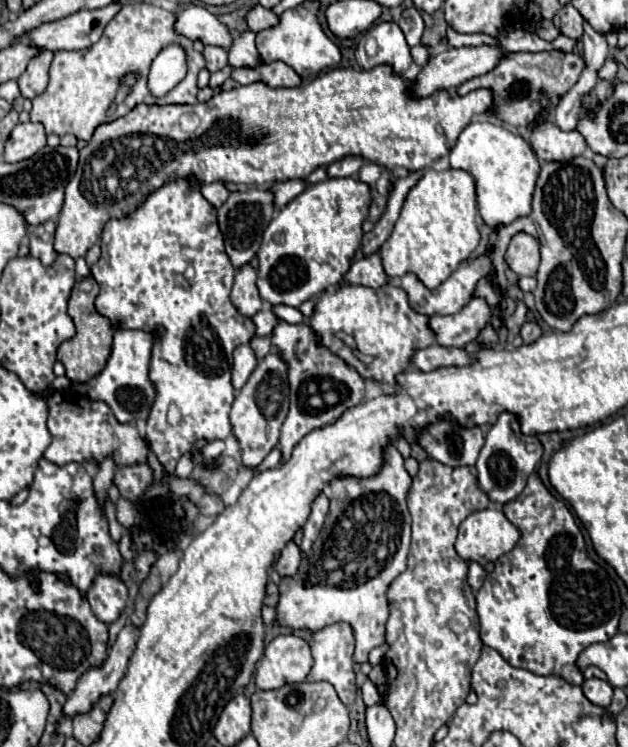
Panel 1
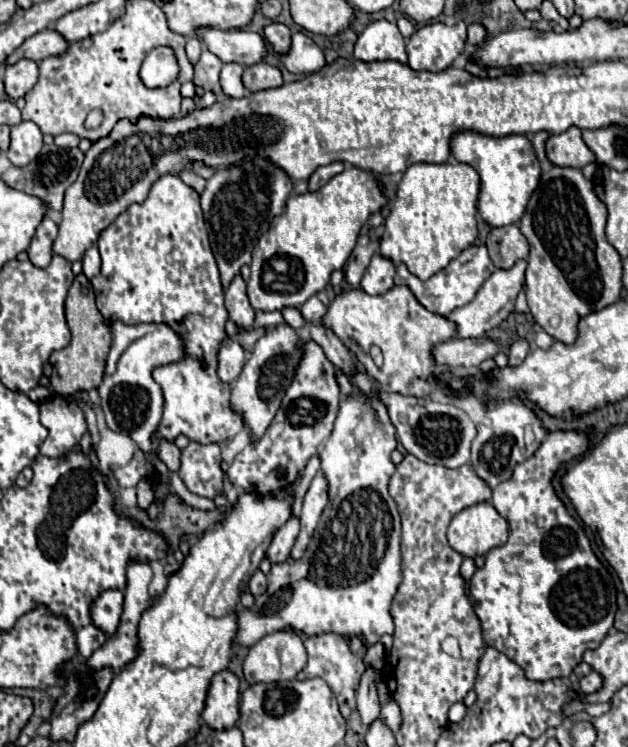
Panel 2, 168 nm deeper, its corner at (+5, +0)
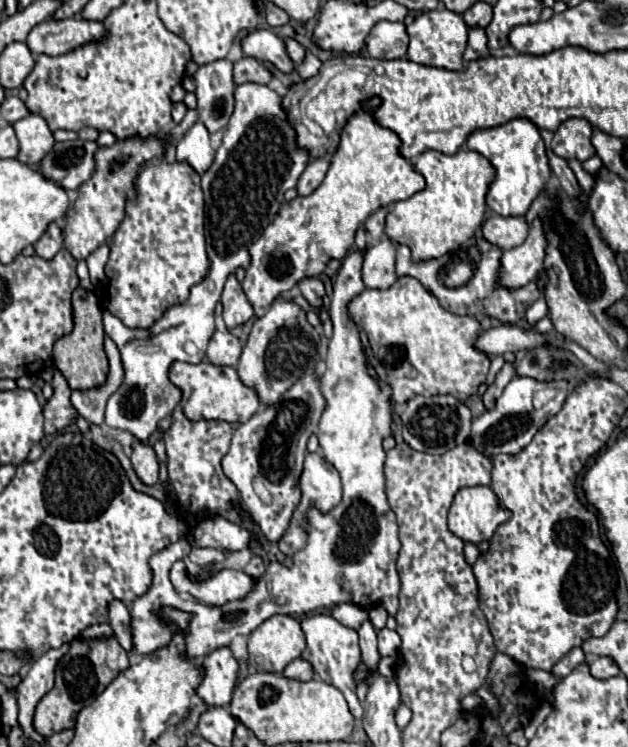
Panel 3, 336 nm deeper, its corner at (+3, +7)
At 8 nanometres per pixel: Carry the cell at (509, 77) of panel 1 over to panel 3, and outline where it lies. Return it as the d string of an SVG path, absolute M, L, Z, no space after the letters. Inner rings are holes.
M470 28L468 30L468 46L464 50L464 60L472 62L472 60L480 60L486 58L488 46L486 46L486 34L482 28Z

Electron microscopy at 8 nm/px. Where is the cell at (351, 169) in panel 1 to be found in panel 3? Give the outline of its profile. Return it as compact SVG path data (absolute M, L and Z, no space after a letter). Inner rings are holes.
M312 160L312 162L306 166L306 170L302 172L302 176L300 176L298 184L296 184L298 196L308 196L308 194L312 194L312 192L318 188L318 184L324 180L326 168L328 168L328 162L324 162L324 160Z

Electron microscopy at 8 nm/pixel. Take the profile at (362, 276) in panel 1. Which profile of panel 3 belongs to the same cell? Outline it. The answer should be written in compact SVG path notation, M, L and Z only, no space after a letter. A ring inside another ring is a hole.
M382 238L378 244L370 246L362 260L362 280L366 288L390 288L396 282L394 272L394 258L396 258L396 246Z

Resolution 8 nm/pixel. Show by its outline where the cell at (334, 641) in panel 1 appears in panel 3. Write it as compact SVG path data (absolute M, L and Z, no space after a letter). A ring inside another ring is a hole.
M308 614L302 618L302 632L306 636L306 648L304 648L302 656L306 656L306 660L310 660L314 664L314 672L320 680L336 686L344 694L344 698L350 706L350 712L356 718L362 718L362 704L356 698L356 684L352 678L354 668L358 668L358 664L362 662L356 630L340 624L330 614Z

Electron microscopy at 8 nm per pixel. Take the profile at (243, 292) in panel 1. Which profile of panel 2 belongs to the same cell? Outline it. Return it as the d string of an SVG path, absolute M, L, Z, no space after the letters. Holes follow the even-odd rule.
M236 275L232 279L232 283L228 285L226 289L226 309L228 309L228 315L230 319L248 329L252 327L252 321L254 321L254 309L252 305L248 303L248 295L246 295L246 281L242 279L242 275Z

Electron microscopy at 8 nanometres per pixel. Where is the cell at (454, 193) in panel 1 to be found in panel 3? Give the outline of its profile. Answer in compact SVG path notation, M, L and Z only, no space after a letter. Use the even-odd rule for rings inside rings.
M463 146L450 155L426 150L414 160L414 168L426 178L426 188L392 206L386 216L386 234L392 242L406 244L412 250L412 260L420 262L452 252L481 227L494 166L482 154Z

